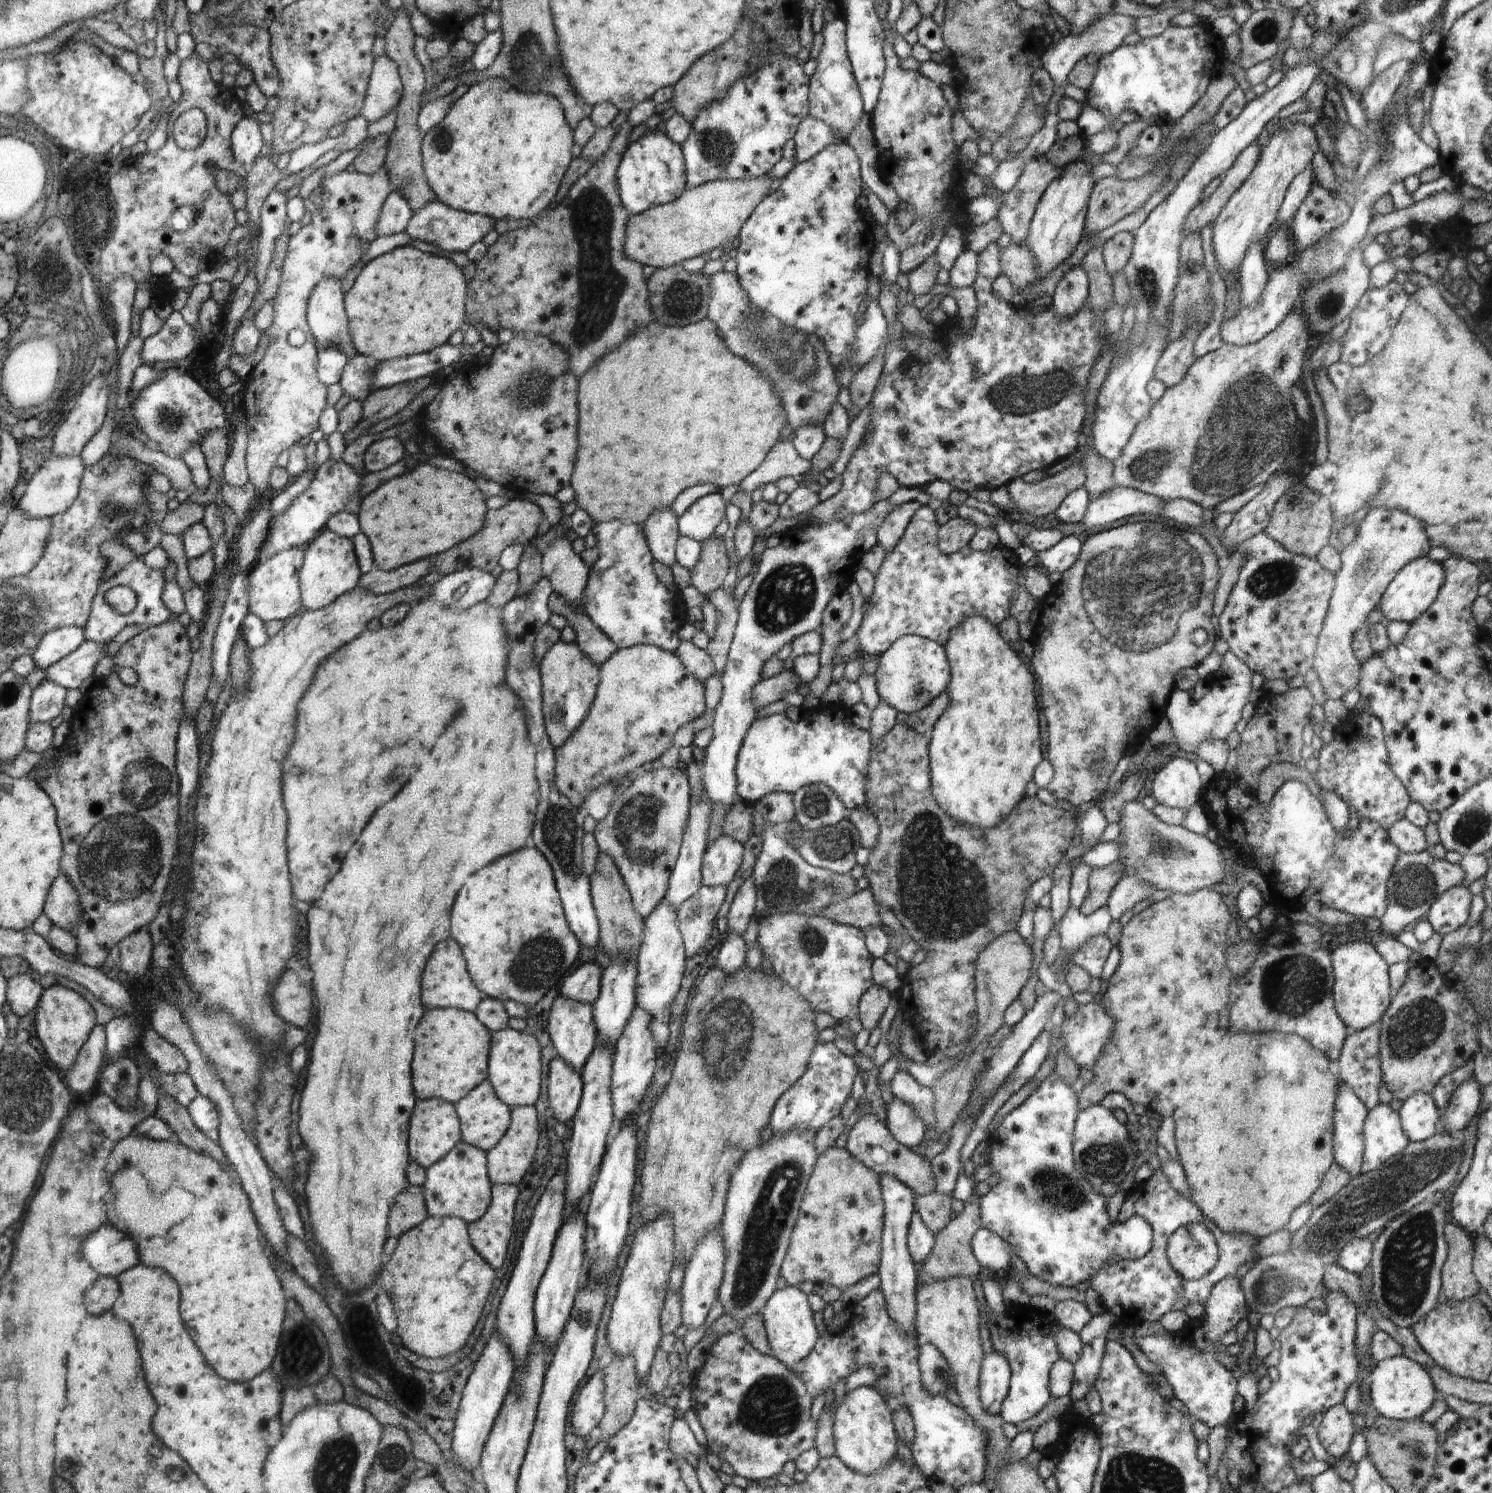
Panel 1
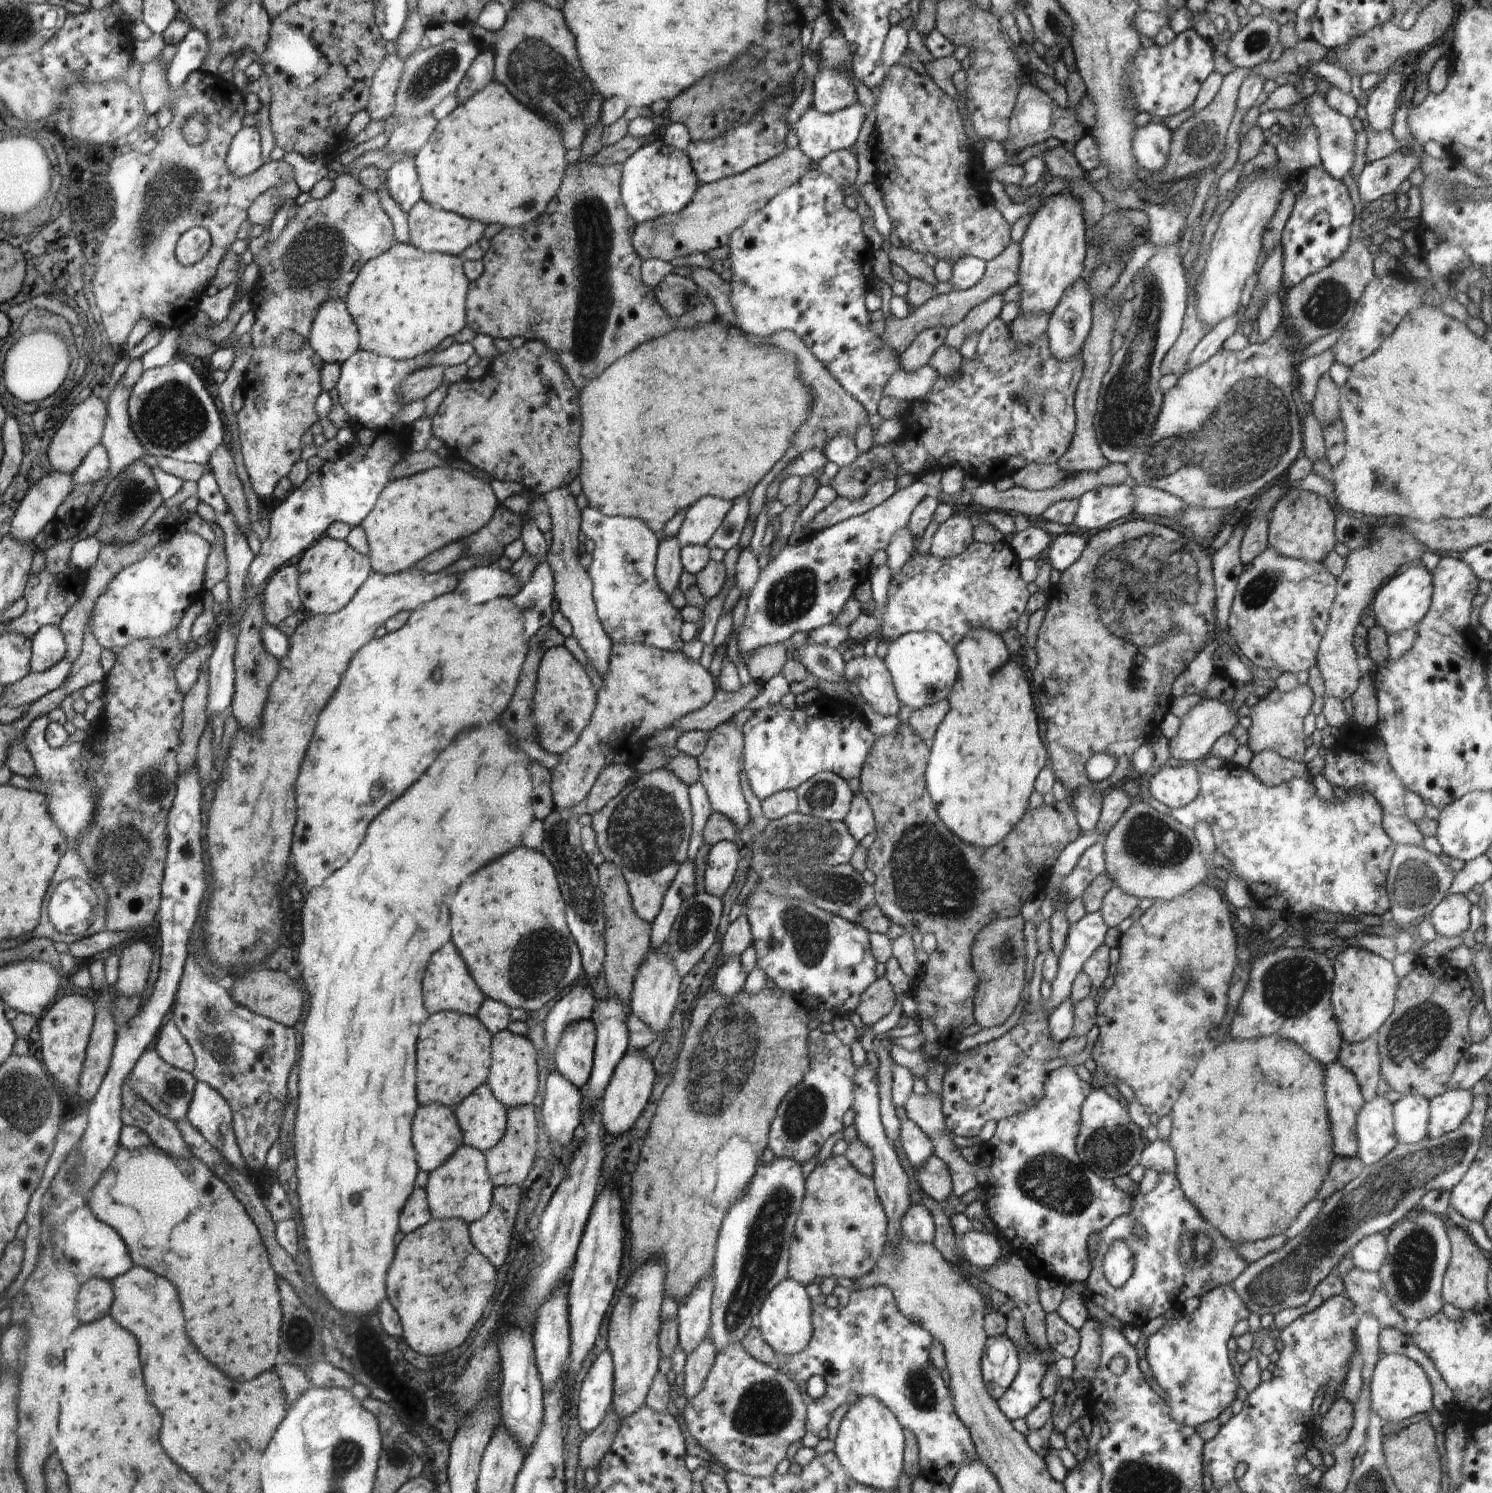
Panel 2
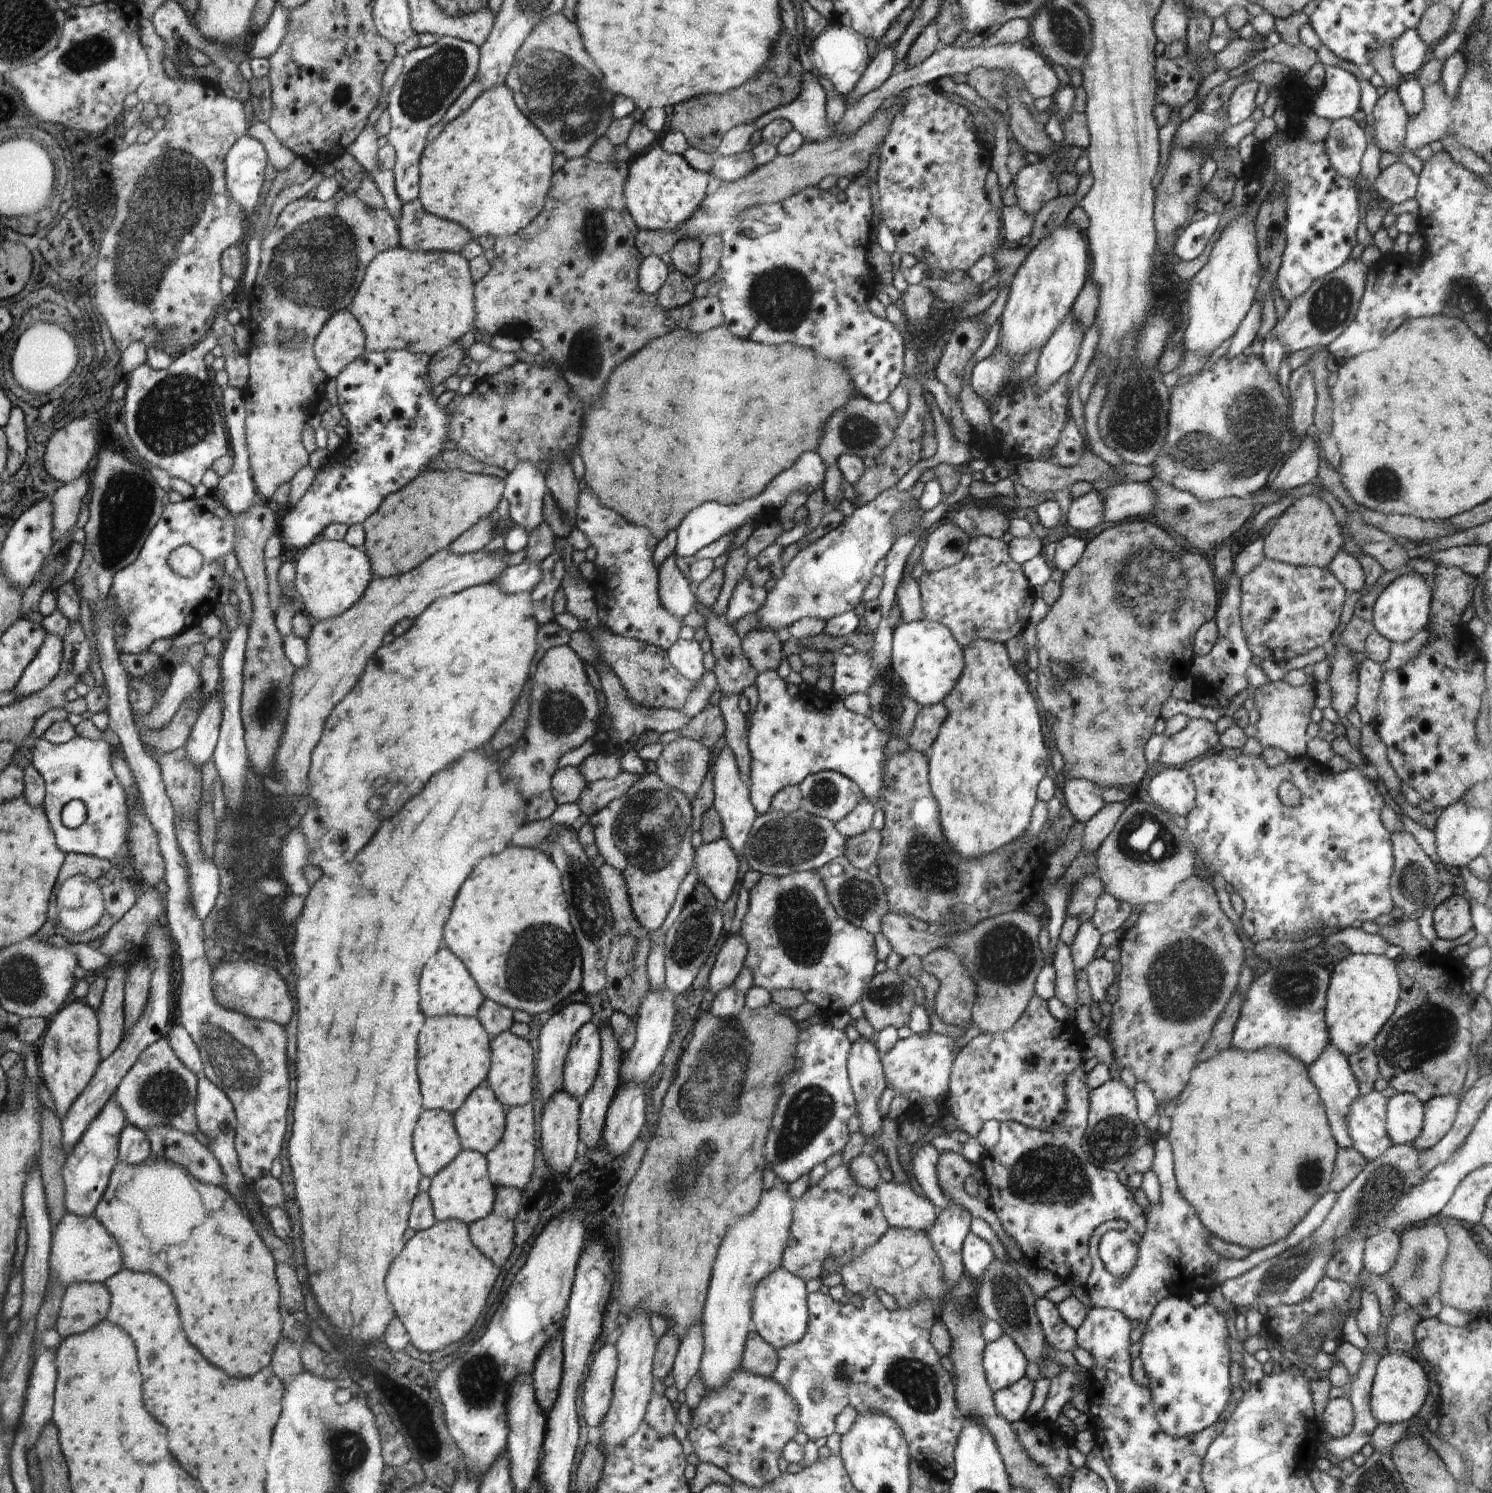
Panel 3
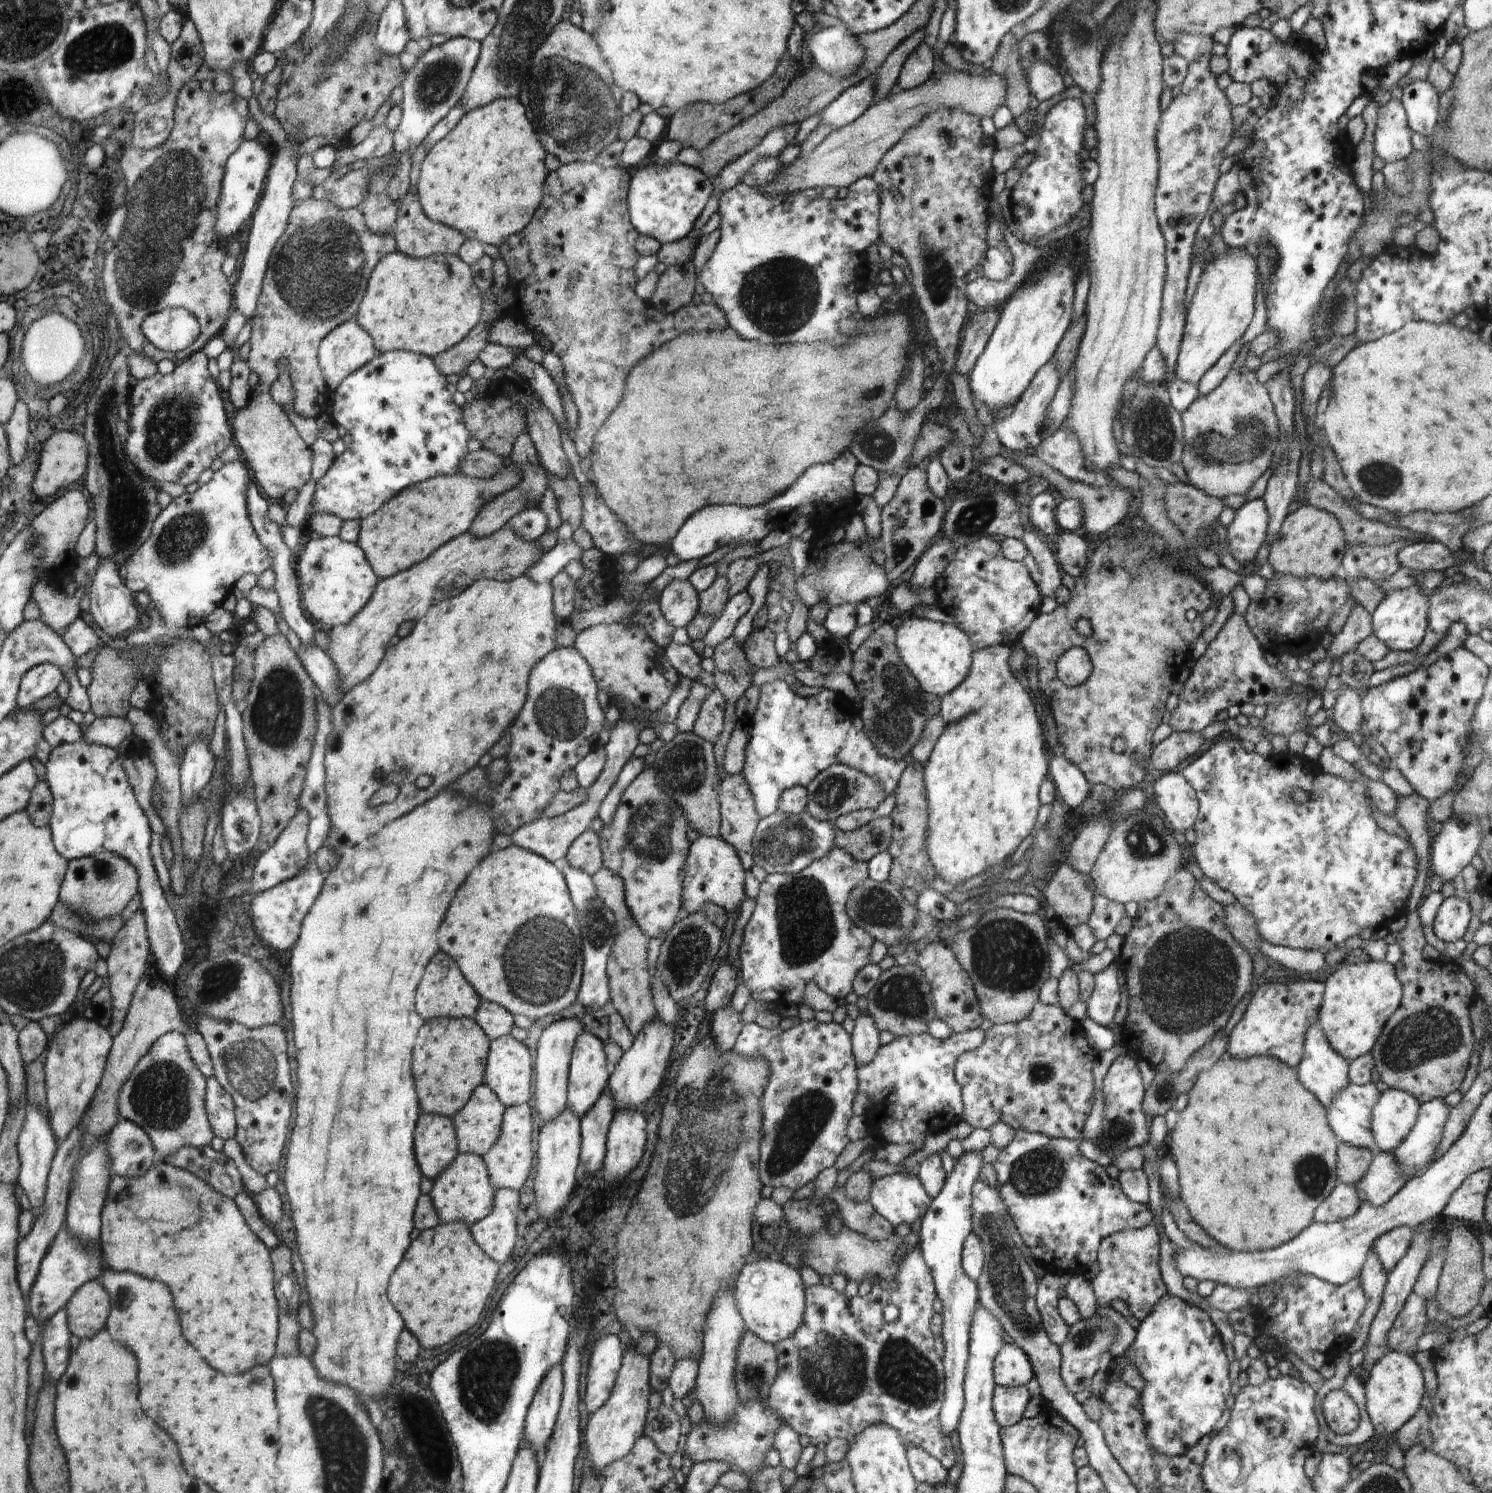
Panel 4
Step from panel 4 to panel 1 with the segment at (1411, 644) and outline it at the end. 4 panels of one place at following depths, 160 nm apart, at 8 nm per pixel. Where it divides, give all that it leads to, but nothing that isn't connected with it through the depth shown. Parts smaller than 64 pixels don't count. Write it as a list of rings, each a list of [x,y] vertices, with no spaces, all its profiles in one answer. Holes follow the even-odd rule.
[[[1428,557],[1412,560],[1388,584],[1377,608],[1384,614],[1386,623],[1396,621],[1412,624],[1436,600],[1442,582],[1444,582],[1444,569],[1441,563],[1434,562]]]

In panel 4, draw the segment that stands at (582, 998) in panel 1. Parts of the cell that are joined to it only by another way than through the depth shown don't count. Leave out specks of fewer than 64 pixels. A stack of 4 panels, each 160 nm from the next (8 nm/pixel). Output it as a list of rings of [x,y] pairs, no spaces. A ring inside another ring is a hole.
[[[565,1018],[555,1021],[543,1030],[537,1042],[535,1060],[535,1095],[534,1104],[541,1124],[555,1119],[567,1106],[568,1073],[571,1054],[577,1036],[584,1030],[578,1018]]]

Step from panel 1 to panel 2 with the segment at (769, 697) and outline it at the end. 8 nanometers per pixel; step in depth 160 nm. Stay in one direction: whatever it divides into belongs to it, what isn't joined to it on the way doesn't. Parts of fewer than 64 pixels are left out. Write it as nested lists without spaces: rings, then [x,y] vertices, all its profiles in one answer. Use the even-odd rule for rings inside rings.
[[[756,681],[741,686],[732,694],[722,691],[719,687],[716,689],[715,699],[701,710],[690,712],[687,716],[682,716],[672,724],[674,728],[680,728],[682,731],[698,731],[710,733],[720,724],[726,723],[741,712],[750,700],[757,698],[762,692],[763,684]]]

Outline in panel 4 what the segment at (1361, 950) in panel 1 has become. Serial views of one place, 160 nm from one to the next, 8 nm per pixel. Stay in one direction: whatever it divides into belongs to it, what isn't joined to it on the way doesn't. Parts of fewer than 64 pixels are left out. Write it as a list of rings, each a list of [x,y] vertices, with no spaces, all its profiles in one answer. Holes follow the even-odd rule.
[[[1370,959],[1356,964],[1342,962],[1324,983],[1318,1026],[1330,1046],[1348,1062],[1370,1053],[1384,1024],[1401,1003],[1403,988],[1395,968],[1385,960]]]

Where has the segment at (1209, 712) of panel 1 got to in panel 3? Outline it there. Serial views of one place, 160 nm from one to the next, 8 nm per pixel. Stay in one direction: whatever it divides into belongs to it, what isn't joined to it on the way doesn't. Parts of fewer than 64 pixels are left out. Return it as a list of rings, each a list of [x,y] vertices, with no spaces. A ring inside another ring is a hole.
[[[1192,718],[1184,730],[1165,738],[1158,761],[1169,767],[1182,766],[1214,750],[1219,742],[1214,723],[1209,719]]]

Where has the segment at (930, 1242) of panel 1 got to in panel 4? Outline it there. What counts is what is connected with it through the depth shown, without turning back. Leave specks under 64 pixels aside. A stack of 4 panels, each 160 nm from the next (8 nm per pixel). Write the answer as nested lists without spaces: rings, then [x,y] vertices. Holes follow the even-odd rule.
[[[894,1173],[874,1180],[869,1196],[870,1204],[896,1229],[899,1224],[912,1226],[927,1211],[930,1200],[916,1173]]]

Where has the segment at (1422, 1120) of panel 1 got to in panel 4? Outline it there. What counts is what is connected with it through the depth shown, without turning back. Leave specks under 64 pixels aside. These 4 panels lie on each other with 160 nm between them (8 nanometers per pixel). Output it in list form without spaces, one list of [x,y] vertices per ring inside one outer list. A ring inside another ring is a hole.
[[[1406,1091],[1381,1092],[1371,1114],[1371,1129],[1378,1151],[1393,1150],[1408,1136],[1419,1115],[1419,1102]]]

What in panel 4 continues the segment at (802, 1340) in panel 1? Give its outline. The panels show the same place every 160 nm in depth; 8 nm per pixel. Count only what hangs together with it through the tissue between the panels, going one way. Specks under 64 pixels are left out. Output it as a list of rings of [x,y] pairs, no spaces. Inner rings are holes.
[[[779,1257],[746,1262],[738,1280],[734,1282],[736,1306],[743,1317],[747,1330],[756,1333],[763,1341],[780,1343],[790,1338],[803,1324],[804,1284],[796,1267],[787,1265]]]

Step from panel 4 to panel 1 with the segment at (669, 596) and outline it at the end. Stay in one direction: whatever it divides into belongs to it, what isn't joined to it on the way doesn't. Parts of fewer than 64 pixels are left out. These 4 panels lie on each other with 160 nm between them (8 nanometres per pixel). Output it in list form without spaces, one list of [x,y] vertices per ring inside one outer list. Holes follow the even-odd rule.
[[[660,508],[660,510],[652,512],[652,516],[647,518],[640,526],[643,526],[644,536],[656,560],[672,568],[674,562],[678,560],[675,556],[675,552],[678,550],[678,540],[681,535],[679,533],[679,519],[672,508]]]

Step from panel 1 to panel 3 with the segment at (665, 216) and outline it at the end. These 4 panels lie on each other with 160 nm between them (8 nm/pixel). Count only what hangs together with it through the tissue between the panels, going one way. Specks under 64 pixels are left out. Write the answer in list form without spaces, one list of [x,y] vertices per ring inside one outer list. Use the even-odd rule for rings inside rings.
[[[887,109],[876,110],[872,118],[862,124],[848,138],[832,136],[824,142],[806,142],[790,156],[776,156],[771,163],[764,164],[763,167],[756,168],[751,175],[736,183],[722,182],[718,190],[708,194],[703,200],[695,215],[684,224],[684,228],[678,228],[676,232],[660,232],[654,230],[639,230],[636,236],[636,248],[644,257],[656,256],[670,253],[671,249],[679,243],[682,238],[692,238],[692,240],[704,240],[708,236],[721,236],[730,227],[730,222],[746,208],[752,208],[756,204],[773,204],[788,199],[790,196],[804,191],[806,188],[818,186],[826,176],[836,176],[837,178],[855,178],[866,171],[869,166],[871,156],[878,153],[884,138],[888,136],[892,116],[886,113]]]

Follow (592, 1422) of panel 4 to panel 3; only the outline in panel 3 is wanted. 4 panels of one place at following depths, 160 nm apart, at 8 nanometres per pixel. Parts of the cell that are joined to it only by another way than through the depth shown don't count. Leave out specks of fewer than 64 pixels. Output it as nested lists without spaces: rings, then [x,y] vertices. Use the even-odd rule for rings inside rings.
[[[640,1308],[628,1322],[621,1326],[620,1336],[615,1343],[619,1352],[618,1374],[615,1376],[615,1394],[610,1411],[600,1422],[600,1445],[603,1449],[614,1448],[630,1439],[646,1419],[647,1406],[652,1398],[652,1360],[656,1351],[656,1340],[652,1336],[651,1320],[644,1308]]]

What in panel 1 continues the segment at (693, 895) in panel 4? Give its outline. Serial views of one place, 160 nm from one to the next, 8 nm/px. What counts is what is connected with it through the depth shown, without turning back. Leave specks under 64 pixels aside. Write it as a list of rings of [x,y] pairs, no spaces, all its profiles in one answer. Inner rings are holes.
[[[721,835],[707,846],[701,867],[703,886],[728,886],[742,864],[742,844]]]

